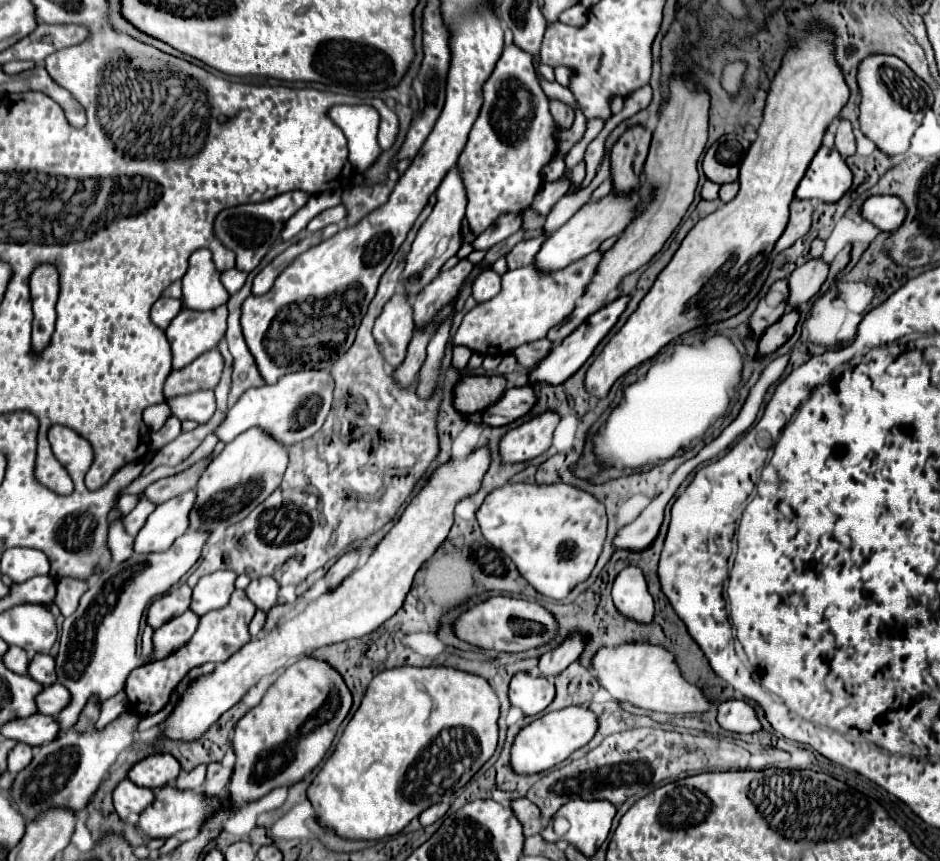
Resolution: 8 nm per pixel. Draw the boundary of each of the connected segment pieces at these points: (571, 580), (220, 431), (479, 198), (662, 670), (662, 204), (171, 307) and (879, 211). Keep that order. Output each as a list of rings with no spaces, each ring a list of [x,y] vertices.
[[[507,483],[491,491],[483,505],[477,511],[477,521],[481,525],[483,537],[501,549],[507,557],[513,559],[519,573],[545,597],[565,599],[579,583],[587,581],[597,565],[601,555],[605,533],[607,533],[607,515],[605,505],[591,493],[577,489],[567,483],[553,485],[529,485],[529,483]]]
[[[299,371],[281,377],[275,385],[247,389],[241,399],[227,411],[221,425],[213,431],[223,443],[233,441],[237,435],[251,427],[259,427],[269,437],[277,439],[285,449],[317,433],[331,409],[333,377],[325,371]]]
[[[515,43],[503,49],[495,71],[483,87],[483,97],[479,119],[457,161],[467,185],[467,221],[473,235],[481,235],[503,213],[523,213],[531,207],[543,185],[543,167],[557,155],[555,131],[559,131],[549,111],[549,99],[537,81],[533,55]]]
[[[629,643],[621,647],[601,649],[593,657],[593,671],[601,687],[605,687],[613,699],[629,699],[633,705],[649,711],[679,715],[679,713],[703,713],[711,709],[701,689],[687,683],[675,659],[663,647],[653,647],[647,643]]]
[[[679,73],[671,81],[671,99],[659,113],[659,123],[653,133],[649,157],[645,163],[645,177],[641,187],[637,189],[637,203],[635,211],[637,217],[625,227],[617,243],[603,253],[601,263],[597,265],[595,277],[585,287],[583,297],[577,301],[573,313],[561,321],[557,327],[549,329],[547,339],[553,343],[561,343],[567,335],[573,333],[591,313],[599,311],[607,299],[607,295],[617,289],[619,281],[637,271],[639,267],[647,265],[665,245],[665,241],[671,237],[675,227],[681,223],[683,215],[687,213],[689,205],[693,203],[693,193],[697,189],[699,171],[697,163],[707,143],[707,111],[709,111],[709,95],[703,89],[691,91],[683,79],[679,79]]]
[[[159,297],[151,307],[151,321],[157,327],[167,329],[167,325],[173,321],[173,317],[181,311],[181,300],[173,297]]]
[[[883,195],[883,197],[869,197],[863,203],[861,213],[863,213],[865,219],[869,219],[881,231],[893,233],[905,221],[907,207],[905,207],[905,203],[899,197],[895,197],[895,195]]]

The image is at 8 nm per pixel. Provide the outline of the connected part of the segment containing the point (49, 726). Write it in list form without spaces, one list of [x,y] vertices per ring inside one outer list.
[[[37,713],[29,719],[15,719],[13,723],[7,723],[5,727],[1,727],[1,735],[7,739],[27,743],[31,747],[41,747],[57,739],[59,723],[53,717]]]

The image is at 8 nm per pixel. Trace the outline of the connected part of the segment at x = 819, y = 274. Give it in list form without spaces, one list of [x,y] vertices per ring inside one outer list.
[[[821,257],[809,259],[805,265],[797,267],[789,277],[789,291],[791,291],[789,307],[801,307],[813,295],[817,295],[817,291],[827,279],[827,273],[829,273],[829,263],[823,261]]]

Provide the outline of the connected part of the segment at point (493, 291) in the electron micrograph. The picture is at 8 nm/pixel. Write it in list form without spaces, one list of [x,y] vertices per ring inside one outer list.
[[[493,269],[483,271],[473,283],[473,297],[477,303],[485,303],[493,299],[501,291],[501,275]]]

